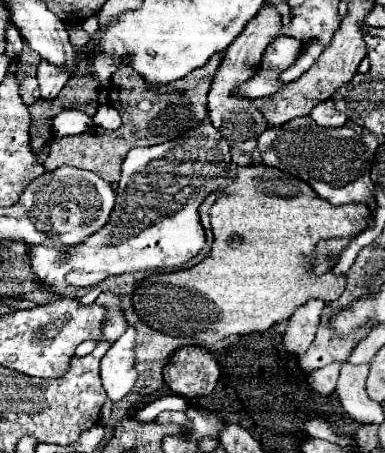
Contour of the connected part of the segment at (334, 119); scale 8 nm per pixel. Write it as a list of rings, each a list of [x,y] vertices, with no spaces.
[[[326,100],[326,102],[320,102],[312,114],[310,114],[320,126],[344,126],[348,122],[348,116],[338,112],[334,108],[334,102],[332,100]]]

